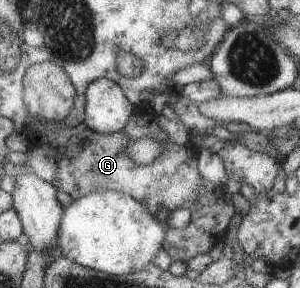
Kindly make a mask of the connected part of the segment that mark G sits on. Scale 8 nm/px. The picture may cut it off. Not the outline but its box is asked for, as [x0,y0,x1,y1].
[44,113,235,262]

